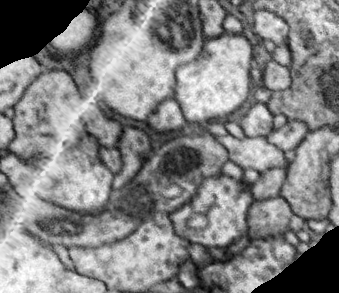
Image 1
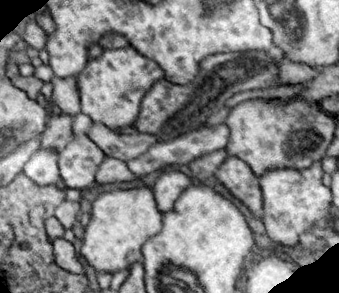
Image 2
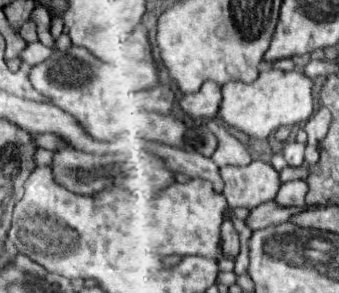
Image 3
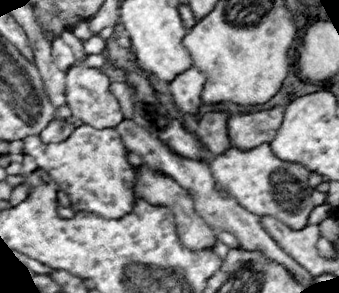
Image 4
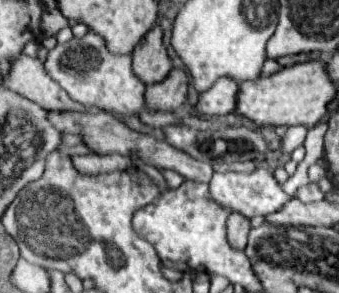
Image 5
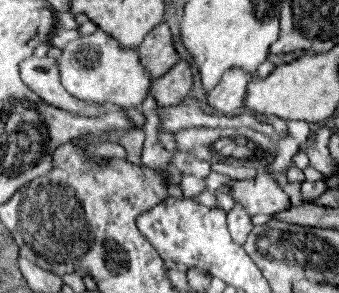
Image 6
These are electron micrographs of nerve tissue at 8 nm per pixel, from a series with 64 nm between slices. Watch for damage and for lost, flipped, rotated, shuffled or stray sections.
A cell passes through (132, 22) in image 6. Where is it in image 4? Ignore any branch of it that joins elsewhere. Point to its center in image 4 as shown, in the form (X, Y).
(311, 134)

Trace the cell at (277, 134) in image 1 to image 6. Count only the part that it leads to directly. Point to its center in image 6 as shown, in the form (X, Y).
(312, 191)

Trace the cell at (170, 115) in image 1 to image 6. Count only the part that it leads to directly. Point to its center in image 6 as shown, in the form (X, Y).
(228, 95)

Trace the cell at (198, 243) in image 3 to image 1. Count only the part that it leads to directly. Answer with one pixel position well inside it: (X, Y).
(226, 203)

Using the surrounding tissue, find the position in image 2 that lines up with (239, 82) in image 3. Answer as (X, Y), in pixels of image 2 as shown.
(149, 236)

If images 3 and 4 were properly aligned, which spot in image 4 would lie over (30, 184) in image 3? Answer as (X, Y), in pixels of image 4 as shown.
(208, 285)

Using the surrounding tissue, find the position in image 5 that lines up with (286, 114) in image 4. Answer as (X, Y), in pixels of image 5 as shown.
(142, 28)

